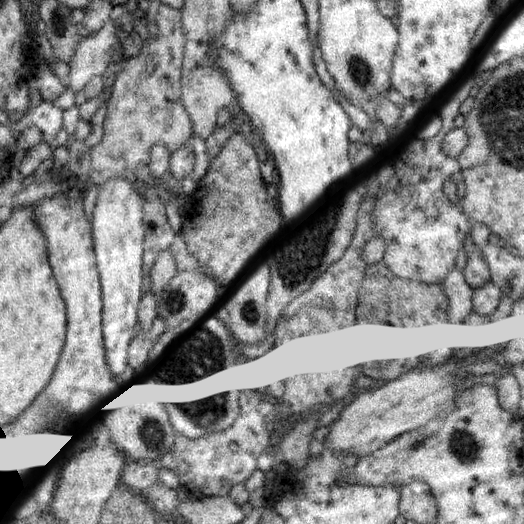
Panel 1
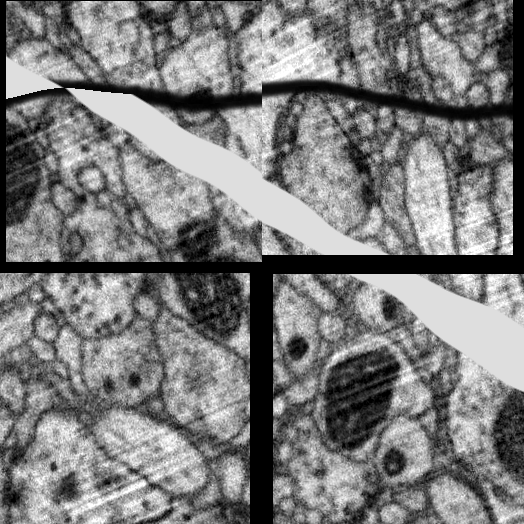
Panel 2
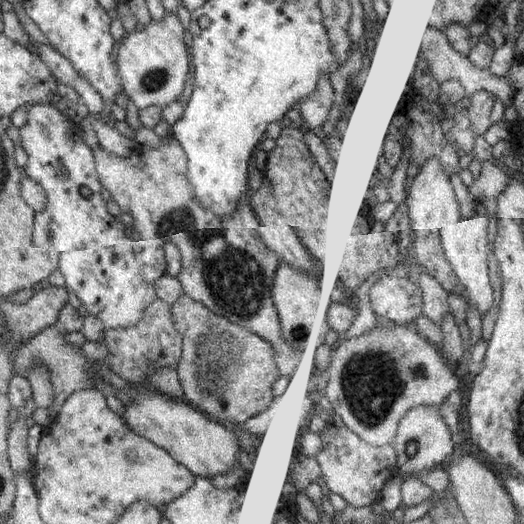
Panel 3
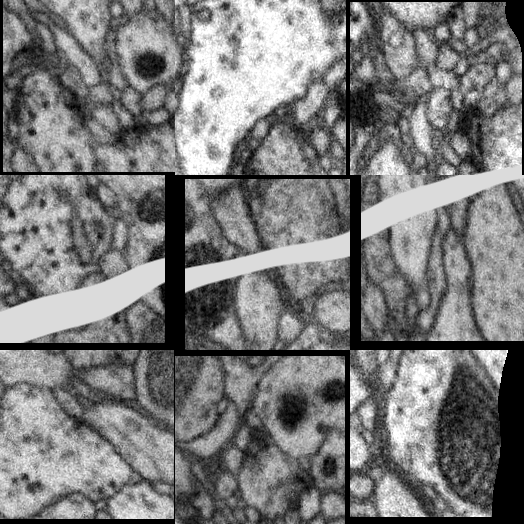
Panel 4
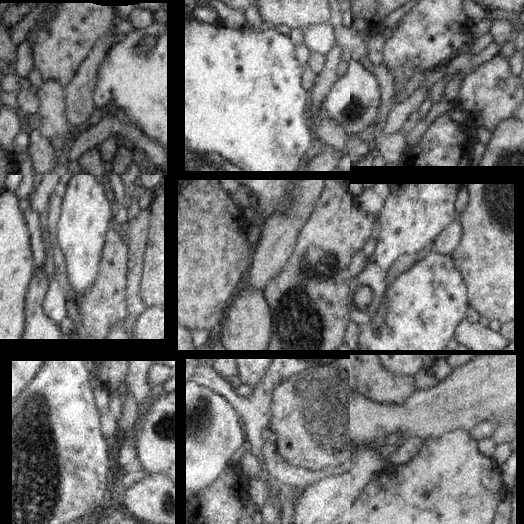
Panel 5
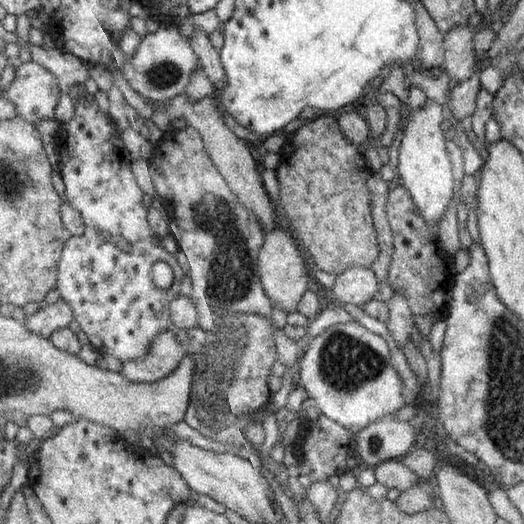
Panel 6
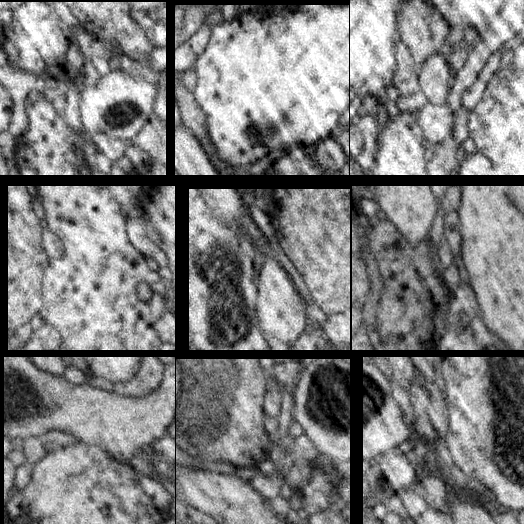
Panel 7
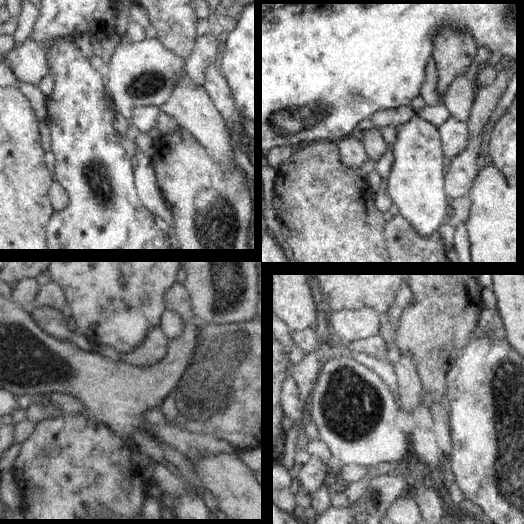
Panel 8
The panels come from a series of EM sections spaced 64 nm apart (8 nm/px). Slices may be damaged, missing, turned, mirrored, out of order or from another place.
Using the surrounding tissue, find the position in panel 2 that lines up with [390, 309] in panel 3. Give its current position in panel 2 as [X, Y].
[372, 318]

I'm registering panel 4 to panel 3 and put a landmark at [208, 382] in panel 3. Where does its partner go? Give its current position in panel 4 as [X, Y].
[162, 386]

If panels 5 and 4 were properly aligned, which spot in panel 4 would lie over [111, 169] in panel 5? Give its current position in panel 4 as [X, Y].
[364, 120]

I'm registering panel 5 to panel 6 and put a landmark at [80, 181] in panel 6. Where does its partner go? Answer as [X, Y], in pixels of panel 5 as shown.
[440, 200]

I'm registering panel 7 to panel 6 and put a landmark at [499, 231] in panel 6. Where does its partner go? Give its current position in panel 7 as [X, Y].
[485, 259]

